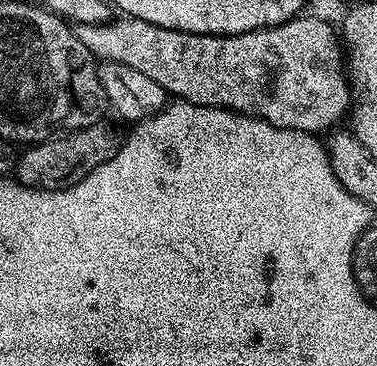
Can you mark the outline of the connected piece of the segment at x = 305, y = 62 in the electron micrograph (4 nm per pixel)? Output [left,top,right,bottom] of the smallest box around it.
[76,16,352,136]

